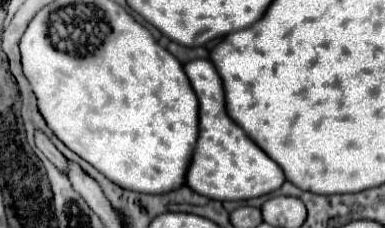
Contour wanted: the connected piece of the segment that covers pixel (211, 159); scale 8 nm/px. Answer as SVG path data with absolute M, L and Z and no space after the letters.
M195 59L185 63L183 69L199 99L199 139L185 175L187 187L217 201L247 201L279 189L285 181L281 167L229 119L223 103L223 85L213 63L209 59Z

